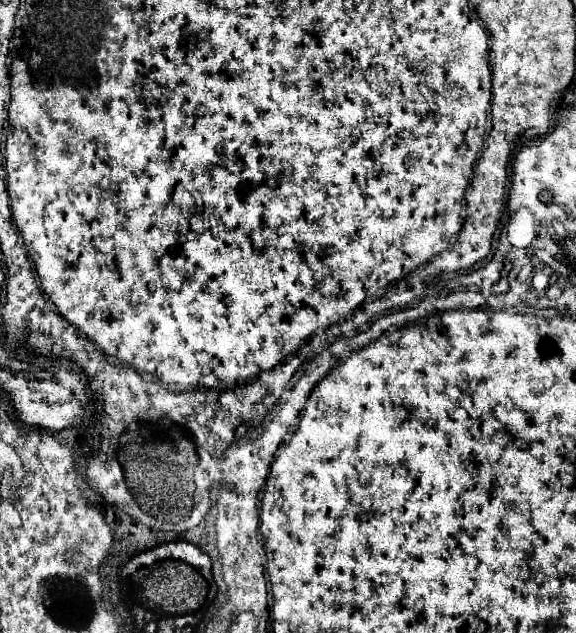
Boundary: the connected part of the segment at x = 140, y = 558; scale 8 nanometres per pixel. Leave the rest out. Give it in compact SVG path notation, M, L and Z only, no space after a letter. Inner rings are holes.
M171 541L171 543L157 545L149 551L143 551L135 559L131 559L131 563L135 567L147 567L147 565L151 565L155 561L163 561L163 559L177 559L177 561L191 565L211 583L211 559L199 547L195 547L193 543L187 543L187 541Z

